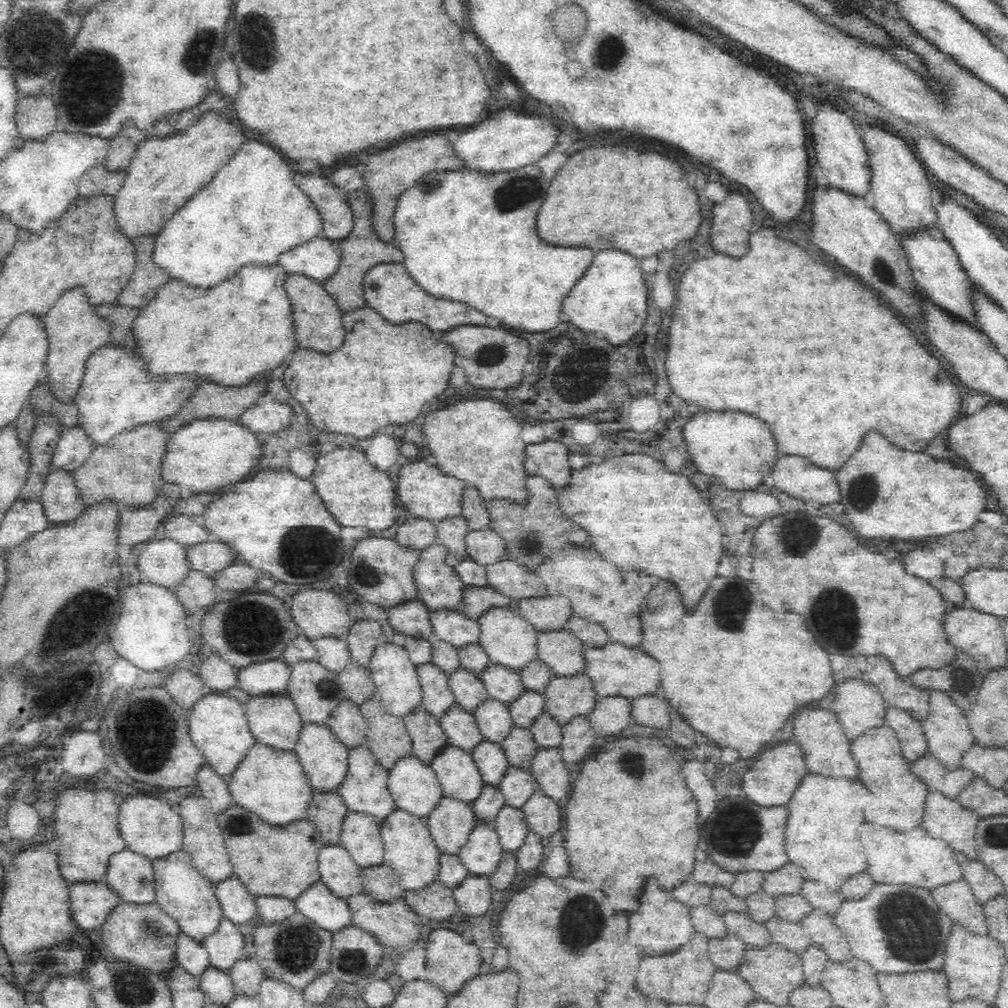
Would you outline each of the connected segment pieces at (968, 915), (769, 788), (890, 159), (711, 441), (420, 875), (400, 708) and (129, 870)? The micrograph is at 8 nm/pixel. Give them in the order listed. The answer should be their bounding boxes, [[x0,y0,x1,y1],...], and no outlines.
[[928,879,987,936],[741,742,806,806],[860,127,939,240],[682,412,778,490],[379,808,440,889],[366,641,421,717],[102,850,155,903]]

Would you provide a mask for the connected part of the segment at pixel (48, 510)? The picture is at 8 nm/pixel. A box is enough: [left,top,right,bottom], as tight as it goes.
[37,472,84,529]

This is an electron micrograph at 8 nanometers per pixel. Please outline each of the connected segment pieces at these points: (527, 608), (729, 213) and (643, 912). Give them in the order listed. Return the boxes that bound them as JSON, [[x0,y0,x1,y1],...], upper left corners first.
[[517,597,570,631],[710,194,752,256],[626,880,695,956]]

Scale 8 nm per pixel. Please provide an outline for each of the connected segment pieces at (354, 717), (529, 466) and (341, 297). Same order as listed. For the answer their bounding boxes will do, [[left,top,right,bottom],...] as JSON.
[[322,697,365,748],[523,440,571,489],[321,188,403,313]]

